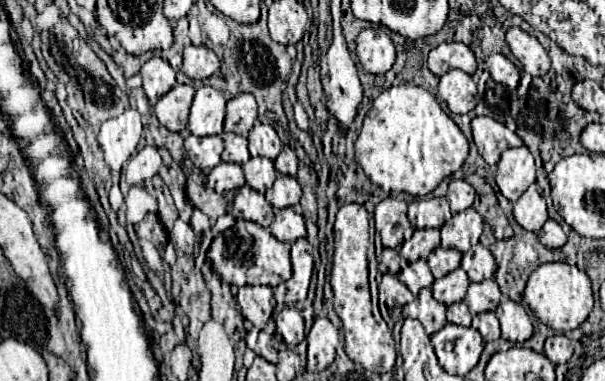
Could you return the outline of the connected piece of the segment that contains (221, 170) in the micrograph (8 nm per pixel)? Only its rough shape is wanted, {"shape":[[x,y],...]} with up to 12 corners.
{"shape":[[217,164],[209,188],[227,192],[241,188],[245,176],[239,164]]}

